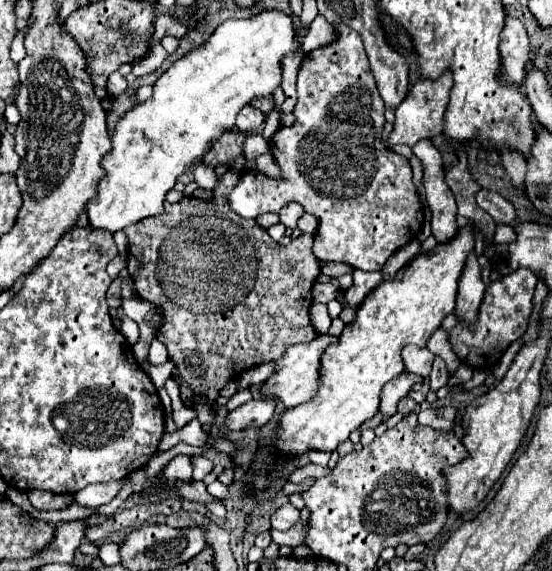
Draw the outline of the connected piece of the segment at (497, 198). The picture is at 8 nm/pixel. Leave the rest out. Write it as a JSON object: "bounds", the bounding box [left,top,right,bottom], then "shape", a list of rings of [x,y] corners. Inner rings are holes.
{"bounds":[477,189,517,225],"shape":[[[479,189],[477,205],[481,209],[485,209],[495,219],[495,223],[503,223],[503,225],[515,225],[517,223],[517,213],[515,213],[513,203],[503,199],[497,191]]]}

